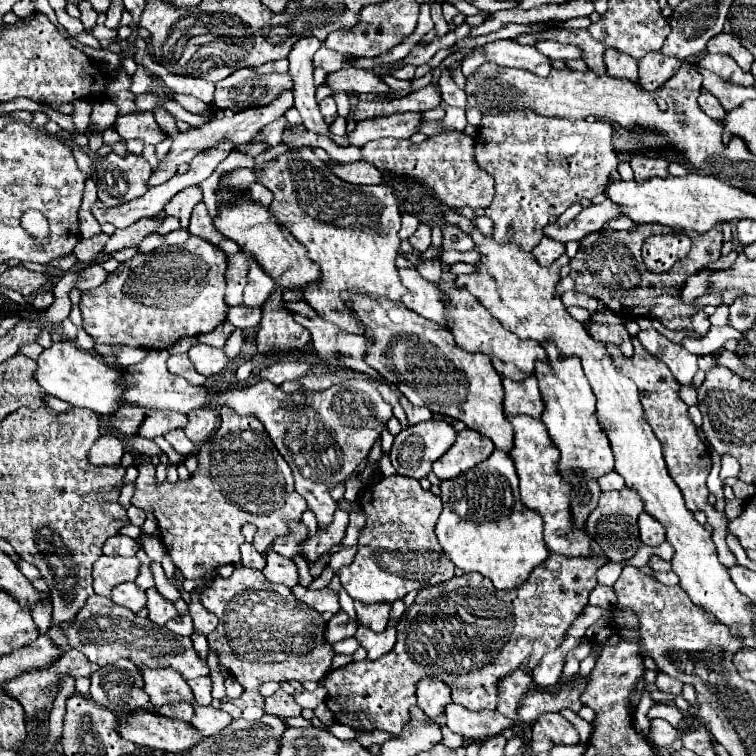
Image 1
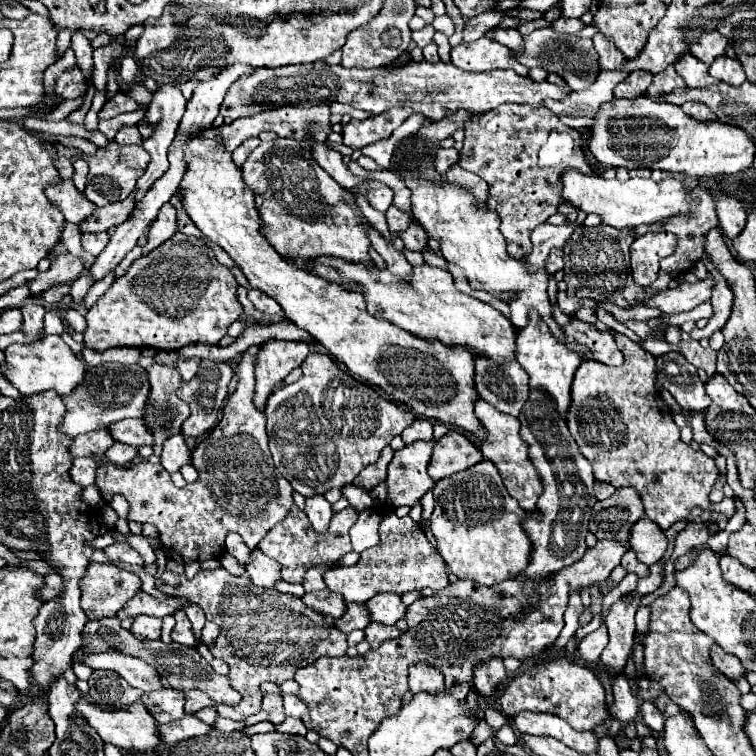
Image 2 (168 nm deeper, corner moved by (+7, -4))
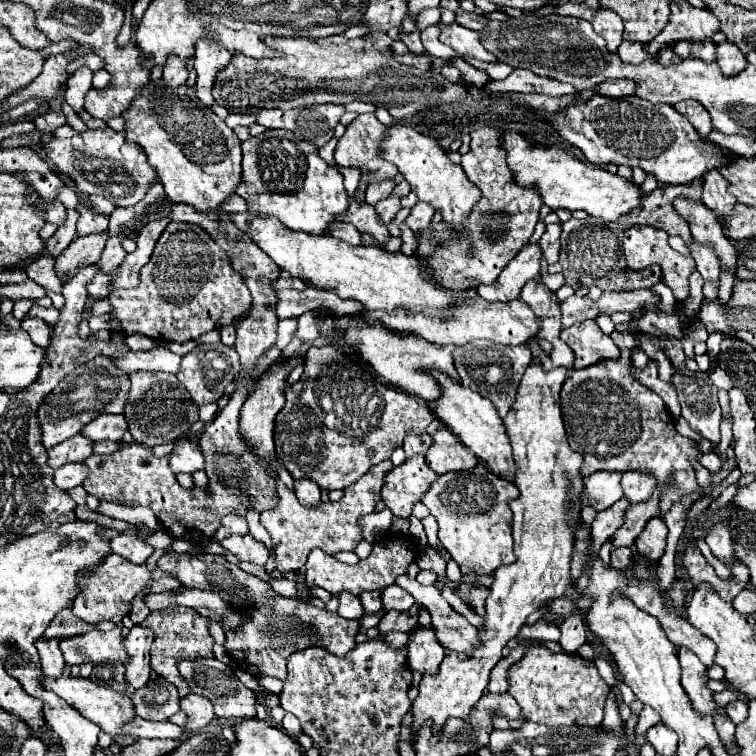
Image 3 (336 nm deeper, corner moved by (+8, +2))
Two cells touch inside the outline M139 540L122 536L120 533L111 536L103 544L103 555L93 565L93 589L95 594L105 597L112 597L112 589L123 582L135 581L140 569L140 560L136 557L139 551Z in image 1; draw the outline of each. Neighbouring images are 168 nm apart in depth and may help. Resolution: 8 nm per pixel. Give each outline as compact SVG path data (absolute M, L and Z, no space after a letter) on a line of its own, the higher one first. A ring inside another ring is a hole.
M120 533L111 536L103 544L103 555L118 557L134 557L139 551L139 540L122 536Z
M101 555L93 565L93 589L95 594L112 597L112 589L123 582L135 581L140 569L138 557Z

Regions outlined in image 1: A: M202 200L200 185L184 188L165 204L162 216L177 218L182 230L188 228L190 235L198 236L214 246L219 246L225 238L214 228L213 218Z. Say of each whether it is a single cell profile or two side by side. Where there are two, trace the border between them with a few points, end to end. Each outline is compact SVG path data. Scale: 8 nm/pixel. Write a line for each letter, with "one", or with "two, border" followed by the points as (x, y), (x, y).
A: two, border (201, 201), (192, 209), (188, 220), (188, 227)

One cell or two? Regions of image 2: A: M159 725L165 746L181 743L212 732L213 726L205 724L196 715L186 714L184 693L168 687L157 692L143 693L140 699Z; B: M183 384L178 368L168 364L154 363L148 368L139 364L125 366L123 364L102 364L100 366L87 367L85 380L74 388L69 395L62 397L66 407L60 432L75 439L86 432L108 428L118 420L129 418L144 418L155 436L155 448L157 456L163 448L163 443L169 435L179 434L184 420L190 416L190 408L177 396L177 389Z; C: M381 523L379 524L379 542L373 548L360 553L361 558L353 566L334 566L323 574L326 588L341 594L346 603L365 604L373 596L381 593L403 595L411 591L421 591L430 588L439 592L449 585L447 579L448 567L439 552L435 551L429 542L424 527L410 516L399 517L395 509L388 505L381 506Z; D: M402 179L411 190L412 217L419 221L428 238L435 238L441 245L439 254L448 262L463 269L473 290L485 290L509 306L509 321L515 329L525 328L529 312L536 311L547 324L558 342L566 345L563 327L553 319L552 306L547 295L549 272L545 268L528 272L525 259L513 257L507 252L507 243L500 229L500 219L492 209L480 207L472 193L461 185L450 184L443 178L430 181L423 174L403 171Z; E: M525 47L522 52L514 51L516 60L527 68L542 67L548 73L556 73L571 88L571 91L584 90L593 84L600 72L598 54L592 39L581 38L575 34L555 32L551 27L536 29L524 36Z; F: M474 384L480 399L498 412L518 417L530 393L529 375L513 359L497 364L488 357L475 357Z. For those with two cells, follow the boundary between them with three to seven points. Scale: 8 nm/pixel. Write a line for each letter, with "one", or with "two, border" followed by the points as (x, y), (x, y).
A: two, border (186, 715), (172, 721), (159, 726)
B: two, border (148, 368), (149, 399), (143, 412), (144, 417)
C: one
D: one
E: one
F: one

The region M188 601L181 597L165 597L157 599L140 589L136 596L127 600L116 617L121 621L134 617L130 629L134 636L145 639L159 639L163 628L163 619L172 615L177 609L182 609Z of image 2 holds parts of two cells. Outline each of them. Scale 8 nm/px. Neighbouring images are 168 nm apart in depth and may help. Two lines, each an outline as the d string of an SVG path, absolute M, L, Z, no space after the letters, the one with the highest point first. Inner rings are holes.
M140 589L136 596L127 600L116 617L121 621L128 617L162 618L172 615L177 609L182 609L188 601L181 597L165 597L157 599Z
M134 617L134 624L130 629L134 636L145 639L159 639L163 628L163 619L156 617Z

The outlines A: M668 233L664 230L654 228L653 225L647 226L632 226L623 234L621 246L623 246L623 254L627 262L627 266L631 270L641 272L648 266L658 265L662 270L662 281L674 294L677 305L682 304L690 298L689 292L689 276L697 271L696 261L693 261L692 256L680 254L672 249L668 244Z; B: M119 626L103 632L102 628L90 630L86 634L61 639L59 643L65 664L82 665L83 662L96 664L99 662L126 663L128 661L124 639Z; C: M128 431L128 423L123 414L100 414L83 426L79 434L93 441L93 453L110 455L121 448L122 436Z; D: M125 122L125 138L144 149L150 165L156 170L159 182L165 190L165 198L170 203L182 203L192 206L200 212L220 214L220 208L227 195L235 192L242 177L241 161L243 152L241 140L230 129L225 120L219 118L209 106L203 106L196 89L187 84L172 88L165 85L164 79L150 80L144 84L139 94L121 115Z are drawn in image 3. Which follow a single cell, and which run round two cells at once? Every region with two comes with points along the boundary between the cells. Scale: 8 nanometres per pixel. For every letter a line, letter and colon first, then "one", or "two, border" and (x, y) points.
A: one
B: one
C: two, border (93, 442), (109, 439), (121, 444)
D: one

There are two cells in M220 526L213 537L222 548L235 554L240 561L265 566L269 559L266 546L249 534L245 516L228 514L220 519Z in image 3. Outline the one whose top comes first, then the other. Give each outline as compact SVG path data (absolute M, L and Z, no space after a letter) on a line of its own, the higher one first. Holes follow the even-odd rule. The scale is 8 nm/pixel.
M228 514L220 519L220 526L213 537L218 543L233 535L246 535L249 533L249 526L245 516L239 514Z
M251 534L228 536L220 543L222 548L235 554L240 561L245 561L260 566L265 566L269 559L266 546L259 540L254 539Z

